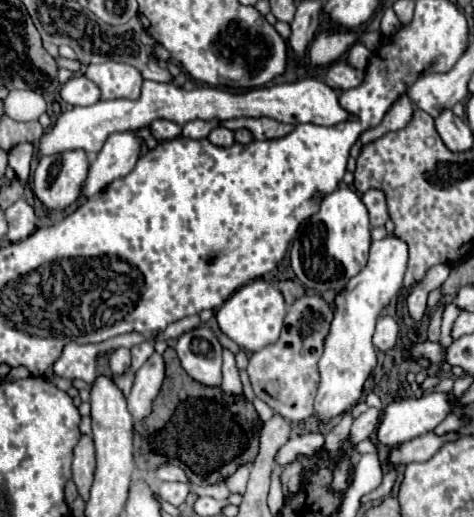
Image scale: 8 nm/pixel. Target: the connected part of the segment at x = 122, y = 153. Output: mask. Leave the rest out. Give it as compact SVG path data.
M133 132L111 134L89 168L89 178L81 186L81 196L95 196L115 178L129 174L139 158L139 148L141 140Z

